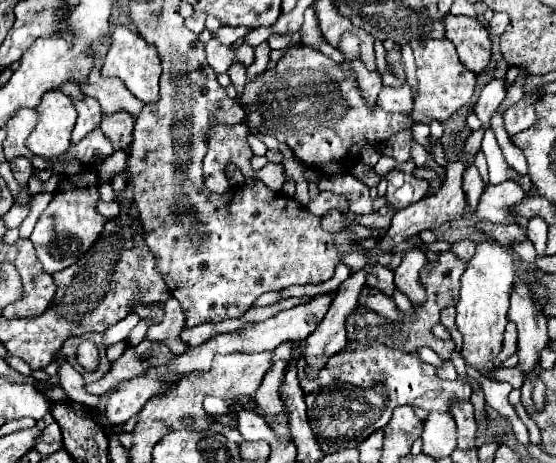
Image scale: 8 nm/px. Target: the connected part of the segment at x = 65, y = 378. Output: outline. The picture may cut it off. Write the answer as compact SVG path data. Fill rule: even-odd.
M62 362L60 370L58 370L58 376L60 376L62 388L66 390L66 394L68 394L68 398L70 398L72 402L78 402L78 404L88 406L88 408L96 408L96 406L98 406L100 398L98 398L98 396L92 396L92 394L88 394L88 392L84 390L84 386L82 386L84 380L82 380L82 376L80 376L68 362Z

